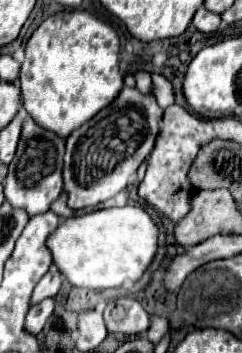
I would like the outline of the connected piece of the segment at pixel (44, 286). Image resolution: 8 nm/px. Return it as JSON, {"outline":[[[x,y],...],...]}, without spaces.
{"outline":[[[51,266],[49,272],[41,278],[41,282],[35,286],[29,306],[35,306],[37,302],[43,302],[47,298],[53,298],[59,292],[59,288],[61,288],[61,272],[57,270],[57,266]]]}

